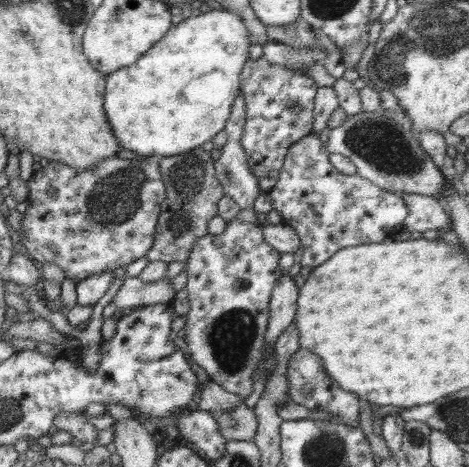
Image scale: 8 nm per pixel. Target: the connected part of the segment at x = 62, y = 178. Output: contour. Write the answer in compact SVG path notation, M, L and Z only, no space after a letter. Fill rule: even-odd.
M140 155L136 160L110 156L94 164L92 170L76 170L64 162L50 161L42 170L34 171L33 177L23 185L29 191L26 201L29 206L22 215L20 243L26 248L30 260L38 265L47 262L56 264L64 271L65 278L70 278L75 284L86 276L124 268L144 257L153 246L165 198L165 185L161 180L157 156ZM50 187L58 189L58 193L54 196L49 194Z

